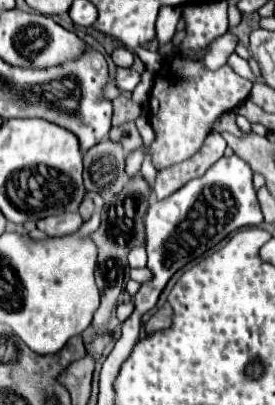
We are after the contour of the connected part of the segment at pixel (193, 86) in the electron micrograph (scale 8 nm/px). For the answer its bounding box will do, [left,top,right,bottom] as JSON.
[150,55,252,169]

